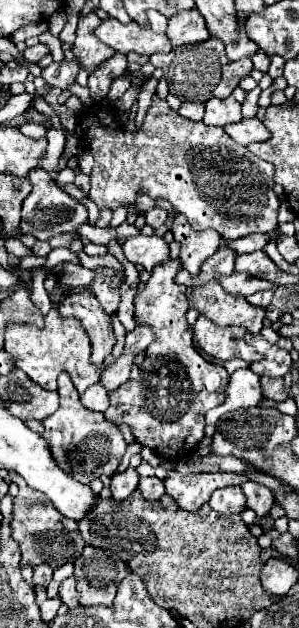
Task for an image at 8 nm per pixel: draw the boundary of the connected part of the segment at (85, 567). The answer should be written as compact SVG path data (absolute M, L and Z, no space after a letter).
M87 545L83 555L75 561L79 603L83 607L89 607L89 605L111 605L113 599L115 599L115 593L117 593L117 585L121 583L121 579L125 575L129 575L129 567L115 553Z

